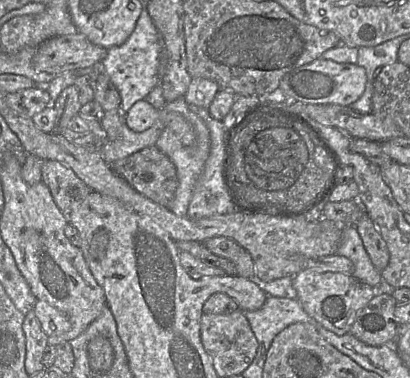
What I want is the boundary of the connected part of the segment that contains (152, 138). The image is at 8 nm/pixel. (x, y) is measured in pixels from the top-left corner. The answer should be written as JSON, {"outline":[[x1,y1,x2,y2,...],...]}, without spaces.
{"outline":[[159,120,145,131,134,132,123,123,120,136,117,139,107,141,103,145,101,149,102,157,108,165,111,165,116,160,154,146,165,127,165,123]]}

